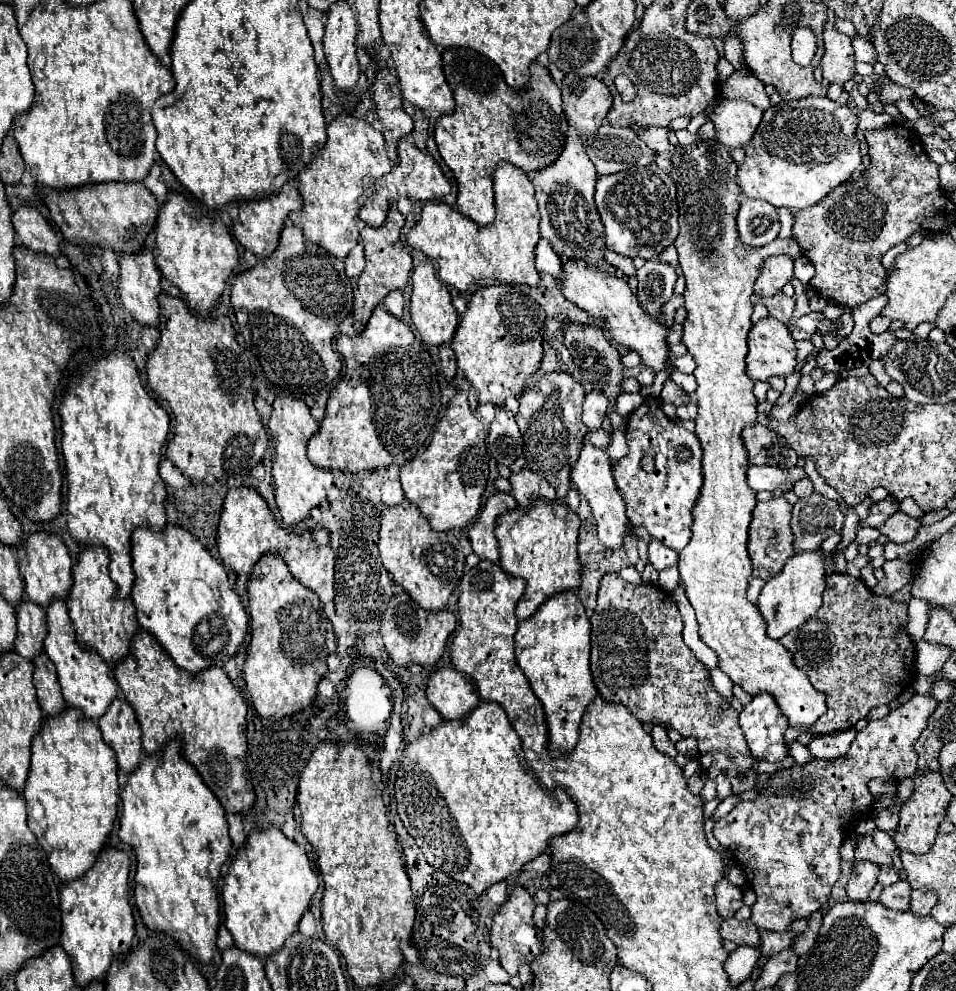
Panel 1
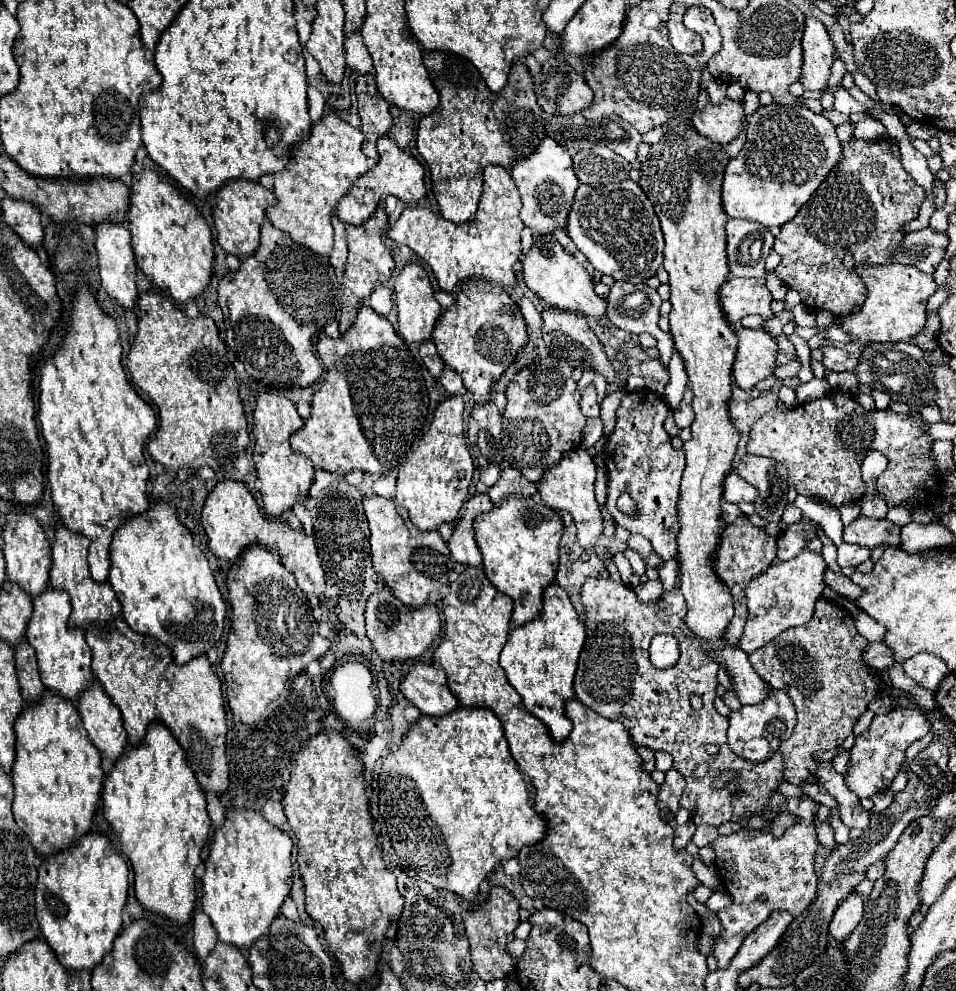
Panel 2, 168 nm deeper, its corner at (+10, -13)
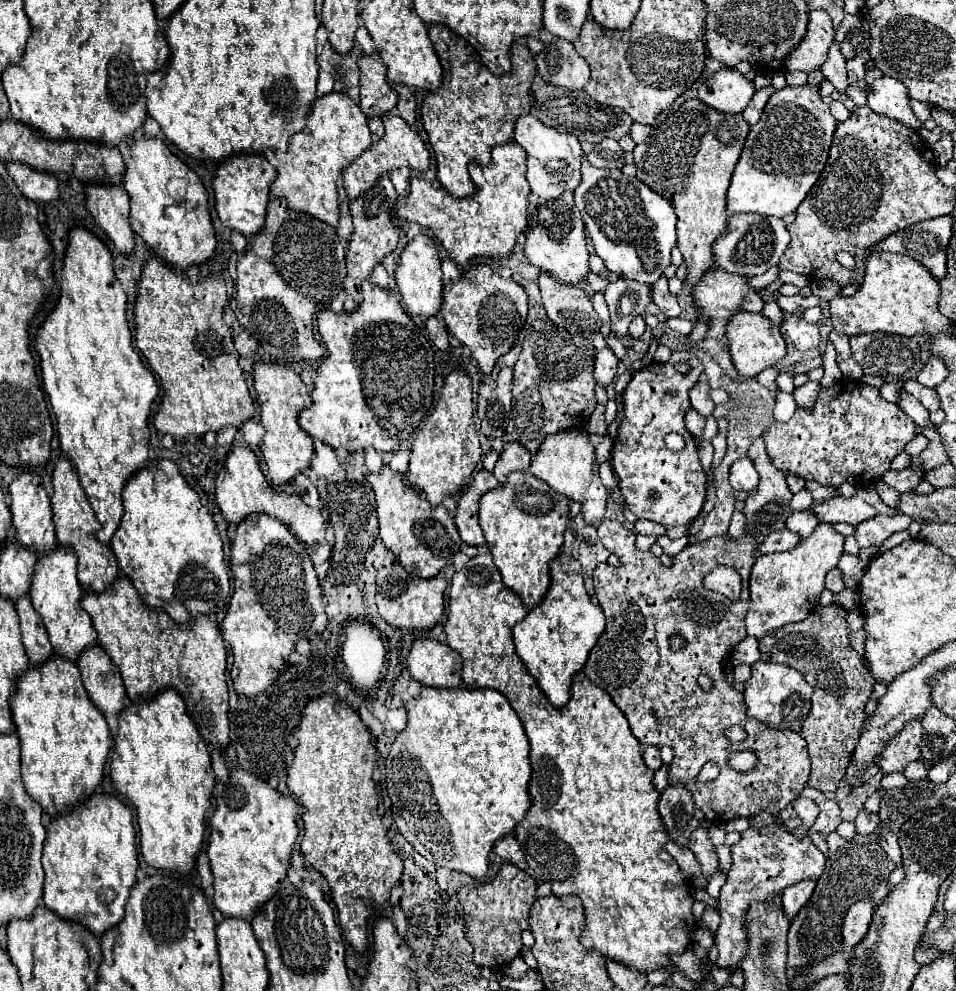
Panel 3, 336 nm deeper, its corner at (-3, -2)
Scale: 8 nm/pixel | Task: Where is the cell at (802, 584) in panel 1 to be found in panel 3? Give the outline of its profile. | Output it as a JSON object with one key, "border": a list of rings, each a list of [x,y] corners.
{"border":[[[820,523],[814,533],[786,551],[758,555],[750,571],[750,609],[746,613],[746,633],[760,639],[768,631],[782,625],[806,619],[818,605],[818,597],[824,591],[824,577],[838,565],[842,557],[844,537],[830,523]]]}

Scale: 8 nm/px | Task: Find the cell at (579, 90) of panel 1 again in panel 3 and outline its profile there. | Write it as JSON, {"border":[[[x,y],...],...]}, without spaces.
{"border":[[[540,31],[540,39],[544,43],[544,49],[534,57],[538,75],[554,85],[562,85],[568,89],[584,89],[584,83],[590,81],[590,67],[574,51],[574,45],[546,31]]]}

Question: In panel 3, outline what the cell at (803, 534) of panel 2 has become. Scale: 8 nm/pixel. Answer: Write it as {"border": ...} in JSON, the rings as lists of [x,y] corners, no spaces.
{"border":[[[788,529],[770,533],[762,543],[758,543],[756,553],[774,553],[774,551],[790,551],[800,541],[800,537]]]}

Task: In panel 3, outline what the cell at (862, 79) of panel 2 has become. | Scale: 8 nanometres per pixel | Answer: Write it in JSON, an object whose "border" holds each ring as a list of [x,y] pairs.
{"border":[[[890,77],[876,79],[868,91],[868,105],[876,113],[886,115],[914,131],[922,129],[922,123],[916,119],[916,115],[910,109],[908,91],[898,79],[890,79]]]}

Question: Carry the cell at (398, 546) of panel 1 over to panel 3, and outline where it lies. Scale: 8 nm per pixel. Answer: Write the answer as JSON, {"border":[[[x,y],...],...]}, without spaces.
{"border":[[[388,465],[380,473],[368,473],[366,481],[374,489],[376,513],[380,525],[380,537],[384,545],[396,555],[400,565],[416,577],[434,577],[438,575],[460,549],[462,539],[456,531],[454,519],[450,517],[444,505],[432,507],[408,481],[402,473],[392,471]]]}

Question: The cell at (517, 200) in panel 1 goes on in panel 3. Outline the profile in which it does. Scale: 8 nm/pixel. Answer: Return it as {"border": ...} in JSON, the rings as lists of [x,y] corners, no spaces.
{"border":[[[516,141],[496,145],[490,165],[482,167],[478,163],[470,163],[468,171],[476,185],[476,193],[464,199],[454,199],[446,189],[436,189],[428,181],[414,177],[410,181],[410,195],[396,209],[396,215],[430,229],[458,265],[464,265],[474,255],[506,257],[510,255],[518,233],[528,227],[526,207],[530,187],[524,177],[524,163],[526,153]]]}

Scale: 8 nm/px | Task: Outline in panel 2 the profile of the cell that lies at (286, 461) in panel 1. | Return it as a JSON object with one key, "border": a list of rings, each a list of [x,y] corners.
{"border":[[[259,394],[253,410],[253,436],[255,436],[255,468],[257,478],[261,480],[261,498],[263,510],[271,518],[279,518],[285,510],[289,510],[299,498],[309,498],[309,490],[313,486],[313,464],[309,458],[295,454],[289,446],[289,438],[303,426],[295,404],[279,394]]]}

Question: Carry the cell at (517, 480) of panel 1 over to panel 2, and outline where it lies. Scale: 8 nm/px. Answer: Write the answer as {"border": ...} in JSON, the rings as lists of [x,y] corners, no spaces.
{"border":[[[507,468],[507,470],[503,470],[501,478],[497,480],[497,484],[489,488],[489,498],[491,498],[493,504],[499,504],[509,494],[521,494],[523,488],[525,488],[525,484],[527,482],[523,480],[523,476],[521,476],[519,470]]]}

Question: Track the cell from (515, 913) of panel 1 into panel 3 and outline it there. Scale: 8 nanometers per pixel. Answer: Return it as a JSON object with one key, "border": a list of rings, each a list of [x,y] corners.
{"border":[[[502,863],[498,875],[490,883],[482,885],[466,885],[456,893],[462,909],[464,909],[464,929],[466,939],[474,947],[474,963],[480,967],[488,967],[492,971],[510,963],[510,959],[518,957],[522,951],[520,935],[528,929],[528,913],[536,899],[536,881],[522,869],[512,863]]]}

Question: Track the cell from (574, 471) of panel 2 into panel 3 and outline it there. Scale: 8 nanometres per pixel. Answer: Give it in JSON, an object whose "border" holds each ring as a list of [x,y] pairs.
{"border":[[[566,429],[554,435],[548,435],[542,447],[532,455],[530,473],[538,479],[546,481],[554,491],[566,495],[570,501],[578,501],[582,505],[582,515],[586,523],[596,525],[604,519],[606,513],[606,487],[600,481],[600,475],[592,471],[594,449],[588,441],[588,433],[582,429]]]}

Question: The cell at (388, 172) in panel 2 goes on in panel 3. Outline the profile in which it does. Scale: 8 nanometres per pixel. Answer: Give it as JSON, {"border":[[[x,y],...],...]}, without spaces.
{"border":[[[386,113],[382,115],[382,123],[384,123],[384,137],[376,143],[372,143],[372,147],[368,147],[354,163],[350,163],[344,171],[344,187],[350,199],[356,199],[358,195],[362,195],[362,191],[368,191],[368,187],[374,187],[374,183],[378,181],[378,175],[388,173],[390,169],[402,169],[402,167],[412,167],[416,171],[426,171],[430,165],[430,153],[424,145],[424,141],[420,139],[420,135],[396,113]]]}

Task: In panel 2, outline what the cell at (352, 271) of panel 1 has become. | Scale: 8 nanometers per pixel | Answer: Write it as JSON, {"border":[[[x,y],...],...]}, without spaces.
{"border":[[[333,216],[333,228],[335,228],[335,246],[333,252],[329,256],[331,266],[335,268],[335,272],[343,274],[345,264],[347,264],[347,242],[345,242],[345,224],[341,224],[341,220],[337,216]]]}

